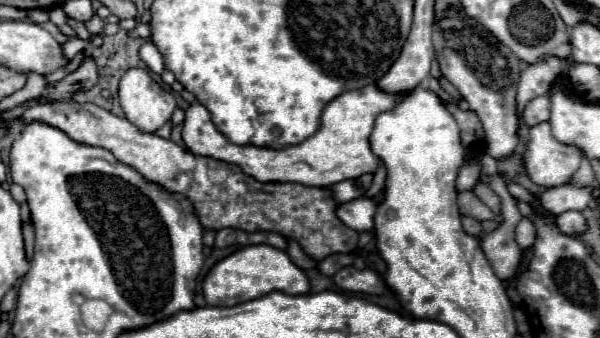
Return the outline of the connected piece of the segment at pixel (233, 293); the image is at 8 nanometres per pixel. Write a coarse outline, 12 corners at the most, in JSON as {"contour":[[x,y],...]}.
{"contour":[[245,246],[203,282],[209,306],[267,292],[307,294],[309,280],[273,246]]}

